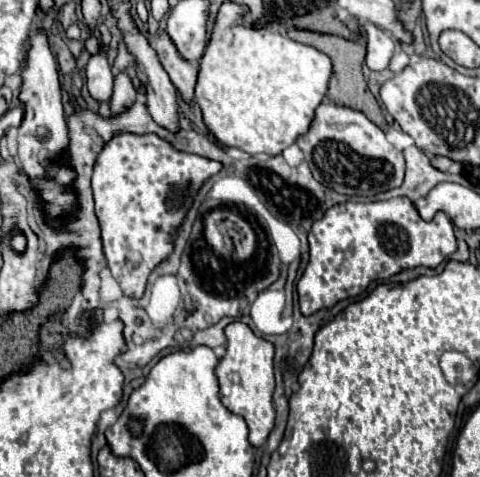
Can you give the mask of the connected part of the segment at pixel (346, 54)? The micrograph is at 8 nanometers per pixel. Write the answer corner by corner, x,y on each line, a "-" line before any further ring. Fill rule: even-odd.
289,29
287,31
287,37
297,41
297,43
303,43
303,45
309,45
309,47
315,47
319,49
321,53
325,53
331,61
333,61
333,77
329,81
329,93
327,97
335,103
335,105
343,105
343,107
351,107
351,109
357,109
361,111
369,121
373,121
379,129
387,131
387,121
383,117
383,111
377,103
377,99
373,97
373,93
367,89
367,83
363,79
363,73
361,73
361,65
365,61
365,45
359,43
359,41
349,41
349,39
343,39
343,37
335,37
335,35
323,35
323,33
313,33
313,31
303,31
303,29

